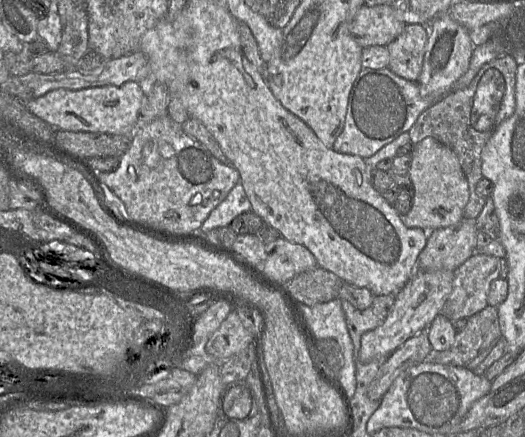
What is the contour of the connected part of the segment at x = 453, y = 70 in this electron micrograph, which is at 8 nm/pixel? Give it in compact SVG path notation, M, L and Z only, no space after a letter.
M438 16L430 23L430 35L425 47L422 70L417 83L428 96L445 96L456 81L464 75L473 54L474 46L465 27L449 16Z

